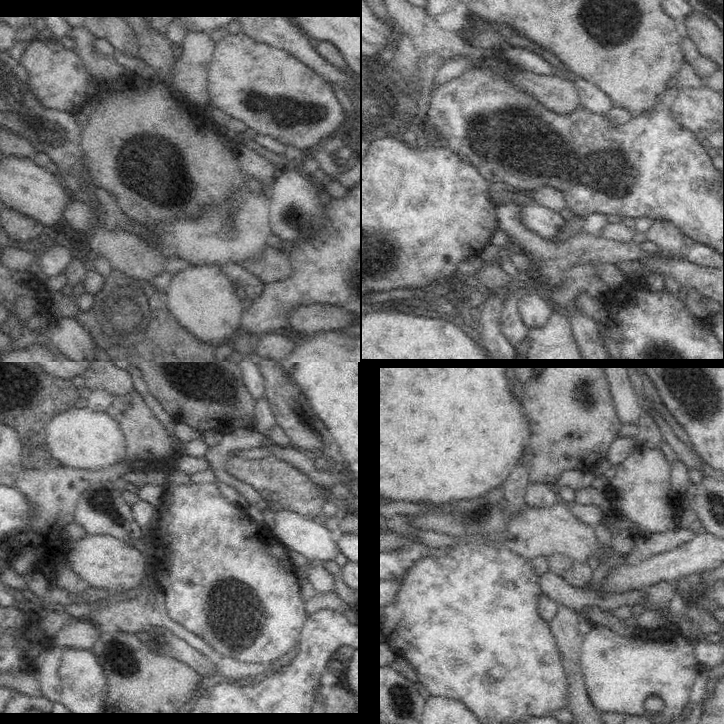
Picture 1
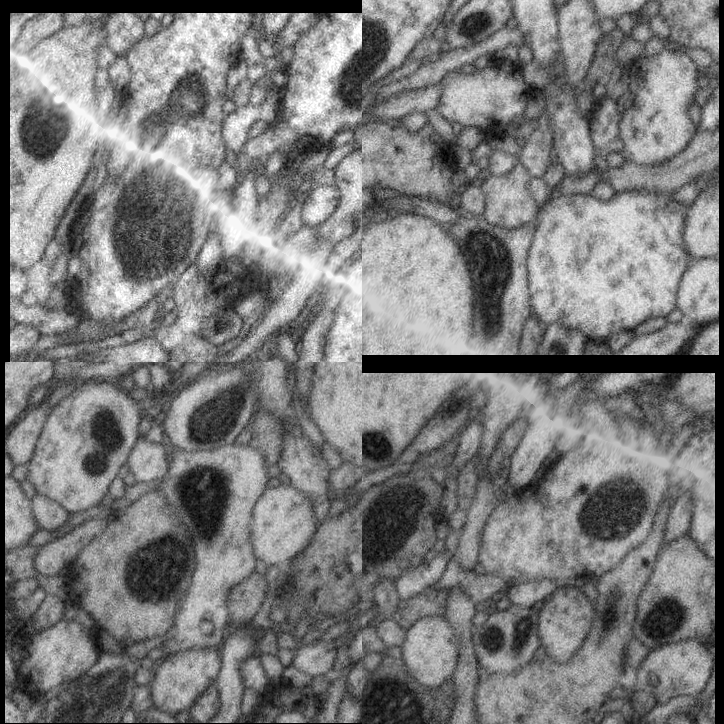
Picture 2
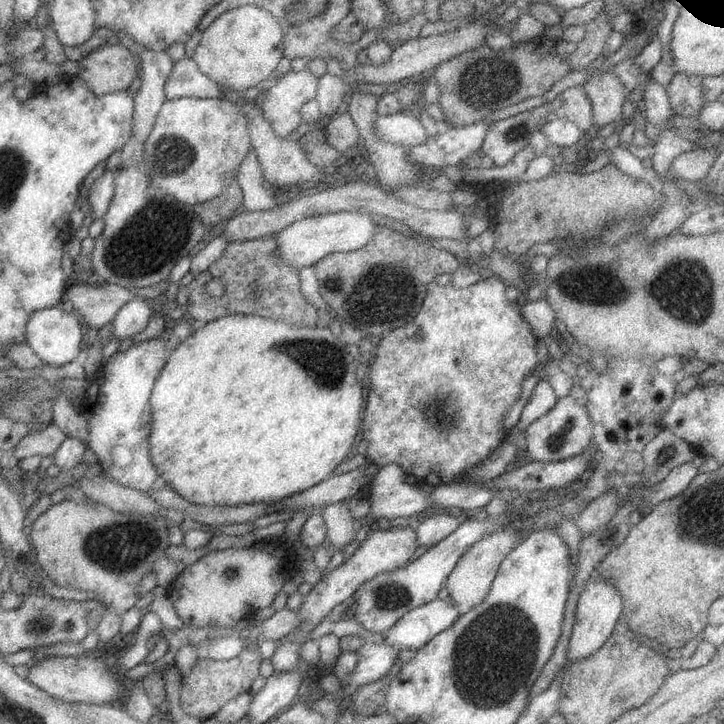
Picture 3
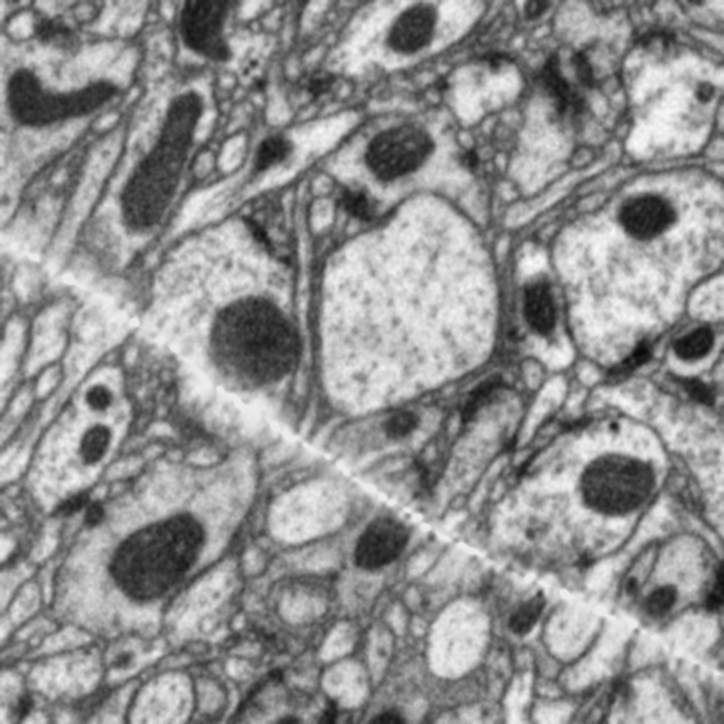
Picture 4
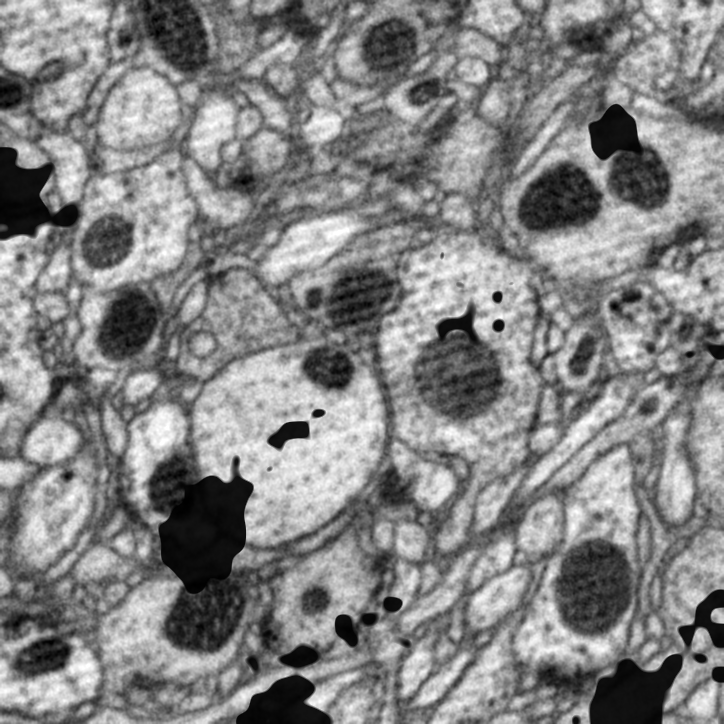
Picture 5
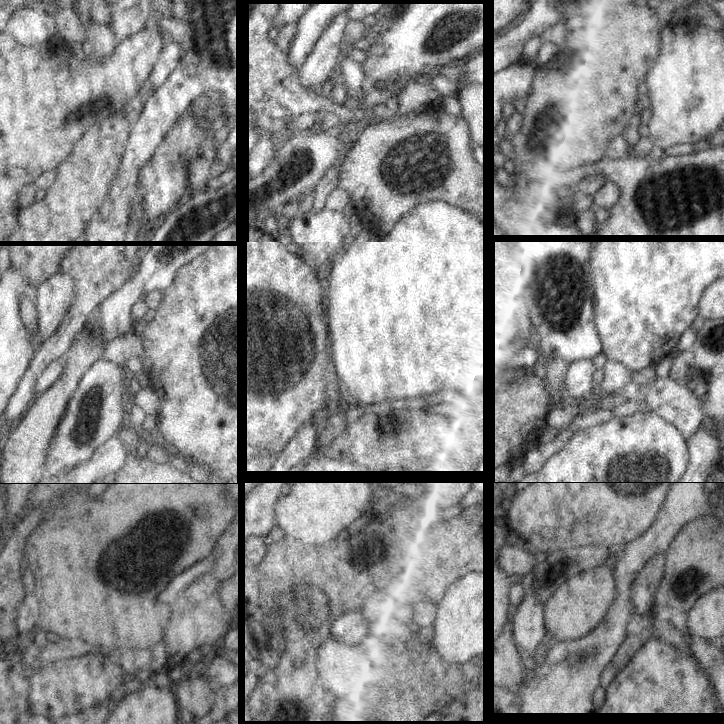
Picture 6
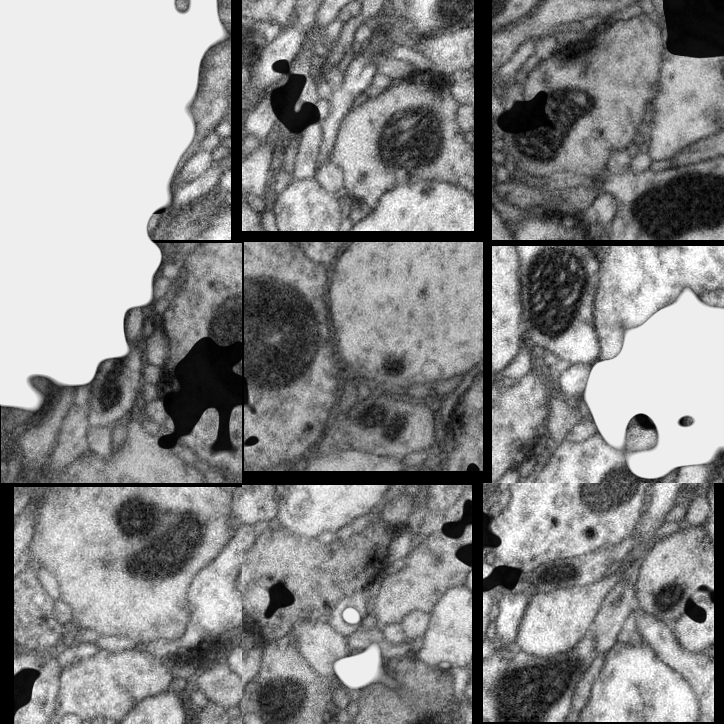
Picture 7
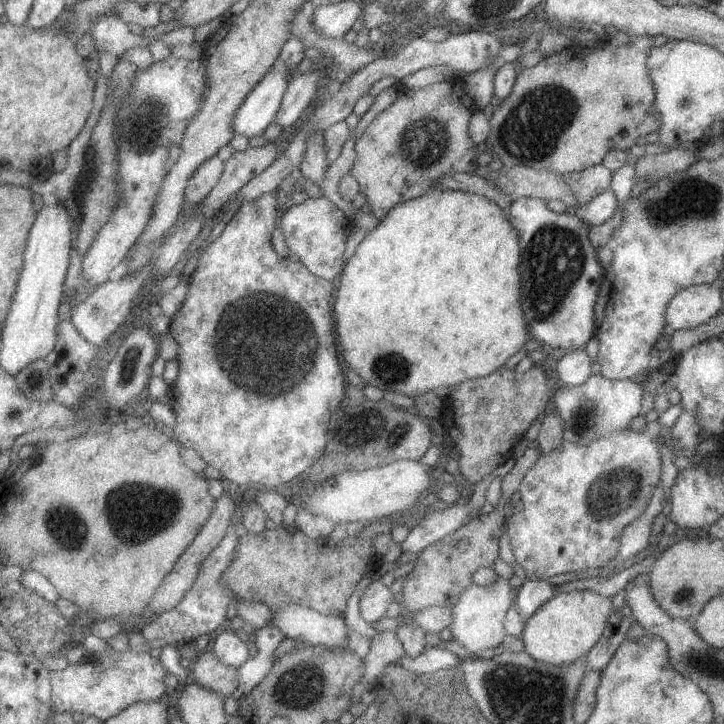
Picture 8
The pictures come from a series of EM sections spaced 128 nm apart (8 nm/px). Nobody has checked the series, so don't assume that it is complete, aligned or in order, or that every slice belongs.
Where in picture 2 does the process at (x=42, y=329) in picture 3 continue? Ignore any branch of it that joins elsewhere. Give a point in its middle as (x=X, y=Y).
(x=709, y=291)

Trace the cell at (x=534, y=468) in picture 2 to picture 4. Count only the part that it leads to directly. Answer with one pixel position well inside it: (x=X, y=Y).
(x=547, y=403)

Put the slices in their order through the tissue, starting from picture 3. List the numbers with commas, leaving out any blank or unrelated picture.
3, 5, 8, 7, 6, 4, 1, 2

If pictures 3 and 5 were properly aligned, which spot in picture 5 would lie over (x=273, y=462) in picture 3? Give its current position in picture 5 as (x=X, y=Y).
(x=314, y=487)

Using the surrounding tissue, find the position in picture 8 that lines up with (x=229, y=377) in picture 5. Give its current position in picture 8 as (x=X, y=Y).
(x=496, y=357)

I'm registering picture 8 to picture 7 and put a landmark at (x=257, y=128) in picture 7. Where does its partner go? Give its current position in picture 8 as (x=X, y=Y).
(x=266, y=138)

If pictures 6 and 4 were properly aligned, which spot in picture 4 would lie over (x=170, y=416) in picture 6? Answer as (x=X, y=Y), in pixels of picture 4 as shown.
(x=185, y=407)

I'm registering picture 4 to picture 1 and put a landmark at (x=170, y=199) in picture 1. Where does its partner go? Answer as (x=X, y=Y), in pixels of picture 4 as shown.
(x=184, y=551)

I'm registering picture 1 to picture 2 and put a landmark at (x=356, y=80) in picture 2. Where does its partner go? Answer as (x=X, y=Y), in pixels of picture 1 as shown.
(x=651, y=341)

